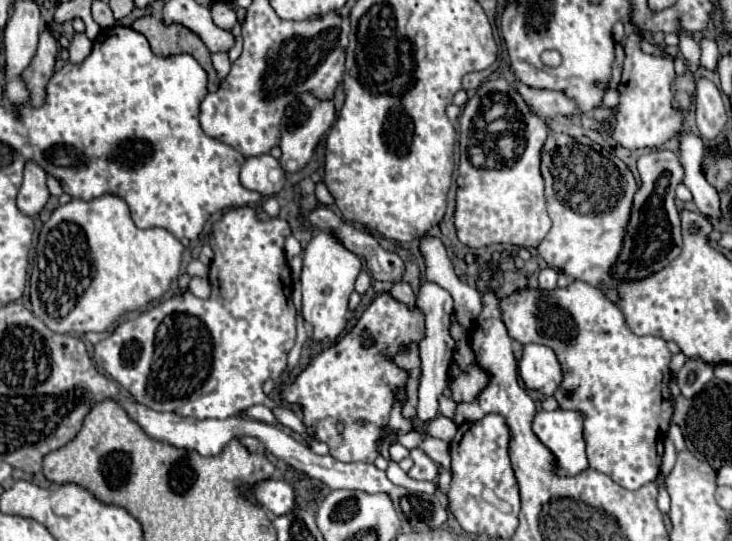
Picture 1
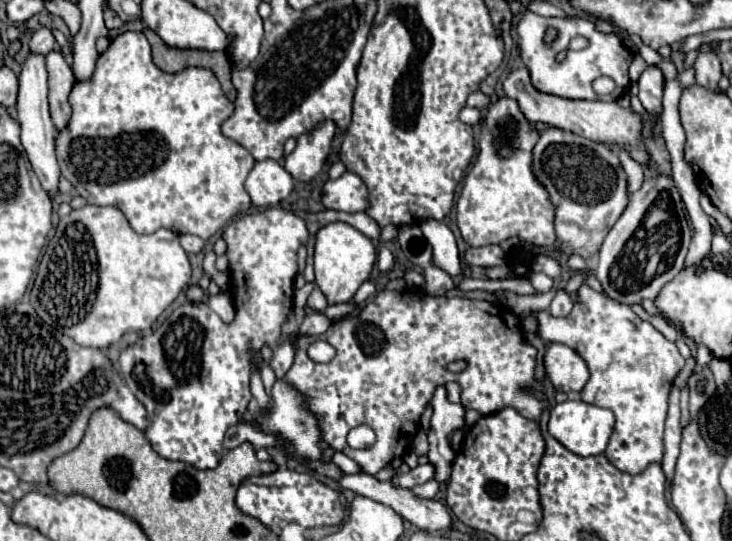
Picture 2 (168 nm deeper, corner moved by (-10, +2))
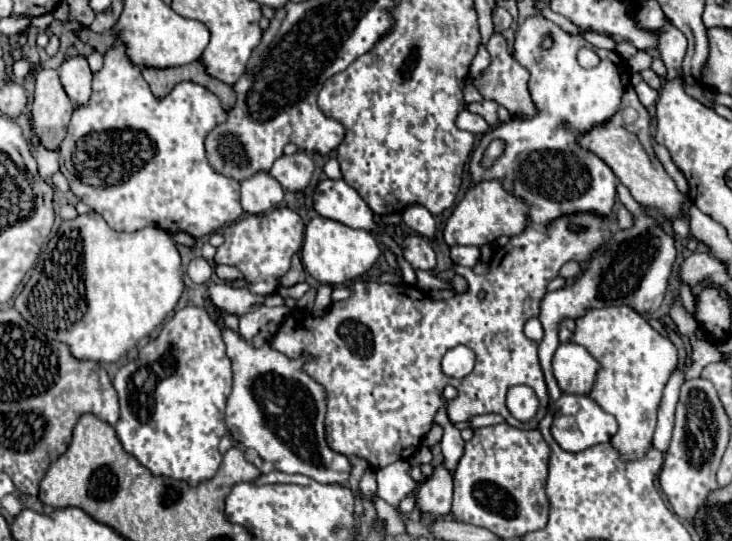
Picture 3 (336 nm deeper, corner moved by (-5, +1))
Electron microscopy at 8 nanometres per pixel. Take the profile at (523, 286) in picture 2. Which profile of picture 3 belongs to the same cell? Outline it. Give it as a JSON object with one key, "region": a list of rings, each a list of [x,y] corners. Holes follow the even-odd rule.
{"region":[[[623,184],[617,186],[617,196],[625,204],[625,208],[633,214],[633,218],[635,218],[633,228],[615,230],[613,240],[603,250],[603,256],[591,258],[589,266],[585,268],[581,278],[575,280],[575,284],[569,284],[557,292],[549,292],[541,302],[539,320],[545,328],[545,336],[539,344],[539,360],[541,360],[541,368],[545,374],[545,382],[547,382],[551,400],[557,400],[561,396],[561,390],[557,386],[557,380],[555,380],[553,368],[551,368],[551,358],[553,358],[555,350],[559,348],[557,328],[559,328],[561,320],[565,320],[565,318],[577,320],[577,318],[585,316],[585,312],[591,308],[623,306],[623,304],[631,306],[637,312],[655,312],[661,306],[663,294],[667,290],[667,280],[671,274],[671,266],[675,262],[675,244],[673,244],[675,240],[669,234],[665,234],[665,230],[653,218],[649,218],[645,214],[643,206],[635,204],[633,196],[627,194],[627,188]]]}

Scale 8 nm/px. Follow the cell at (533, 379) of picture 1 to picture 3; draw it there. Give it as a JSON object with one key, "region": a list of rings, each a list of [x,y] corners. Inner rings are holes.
{"region":[[[567,342],[561,344],[553,356],[553,372],[559,382],[559,388],[567,394],[589,394],[599,362],[579,344]]]}

